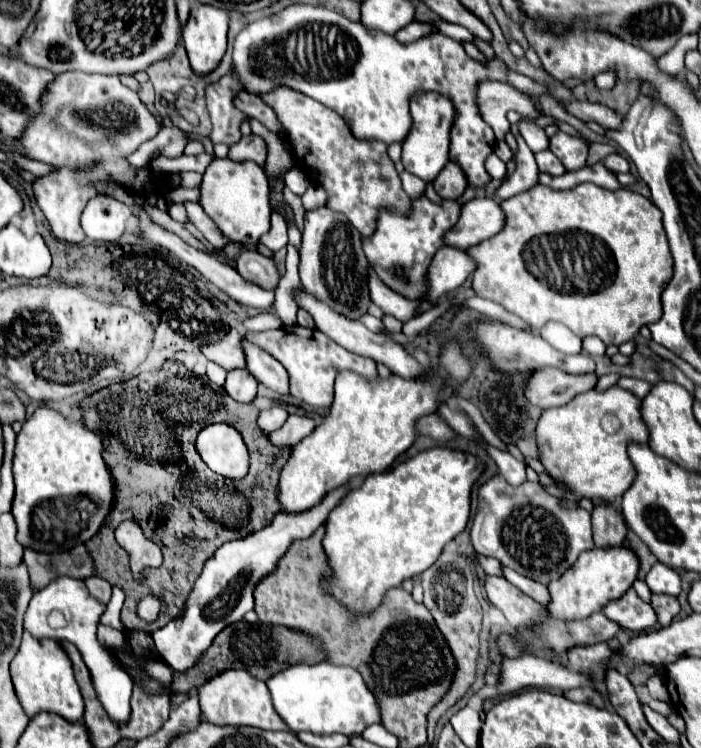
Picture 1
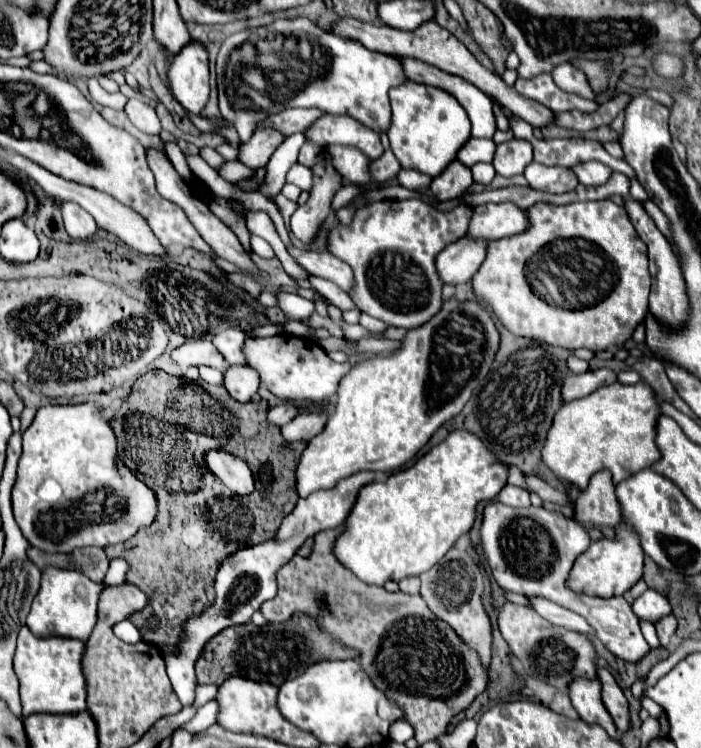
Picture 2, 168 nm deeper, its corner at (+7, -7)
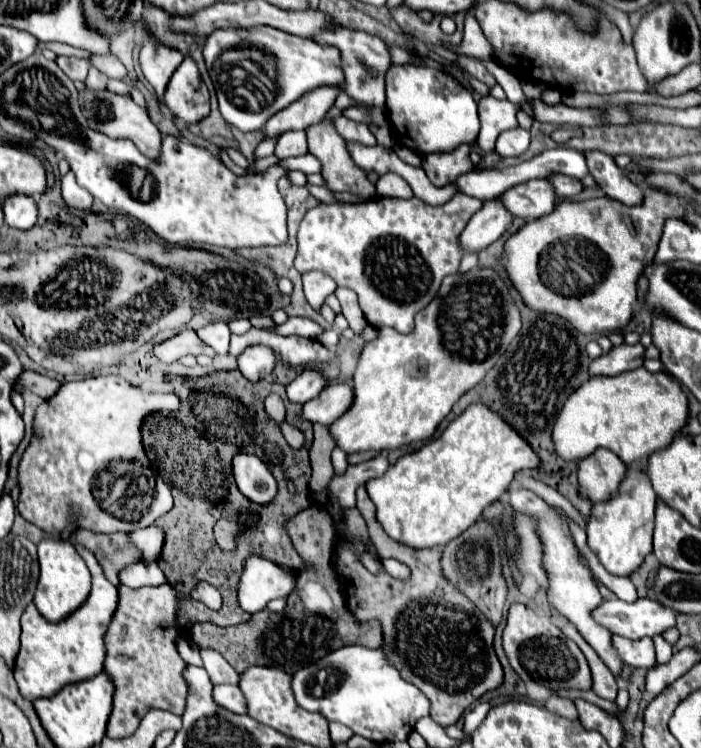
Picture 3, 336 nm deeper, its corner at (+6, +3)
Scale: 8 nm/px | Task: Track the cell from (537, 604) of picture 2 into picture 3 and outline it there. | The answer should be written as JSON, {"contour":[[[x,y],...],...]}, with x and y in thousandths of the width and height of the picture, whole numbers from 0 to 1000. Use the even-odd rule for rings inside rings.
{"contour":[[[926,798],[903,806],[874,801],[846,814],[843,822],[857,838],[897,854],[914,854],[920,849],[932,852],[963,836],[963,817]]]}

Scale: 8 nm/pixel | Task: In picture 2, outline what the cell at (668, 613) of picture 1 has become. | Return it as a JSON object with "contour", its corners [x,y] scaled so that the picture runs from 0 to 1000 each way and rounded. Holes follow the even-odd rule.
{"contour":[[[953,822],[953,825],[947,825],[944,830],[936,833],[936,846],[939,846],[939,854],[942,854],[944,865],[956,862],[956,852],[961,849],[961,844],[964,844],[964,828],[961,828],[961,822]]]}

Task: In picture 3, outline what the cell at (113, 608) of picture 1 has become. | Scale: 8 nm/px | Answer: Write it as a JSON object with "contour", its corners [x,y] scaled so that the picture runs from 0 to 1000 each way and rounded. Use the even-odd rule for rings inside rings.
{"contour":[[[210,705],[201,710],[187,710],[187,713],[181,713],[181,718],[201,737],[204,750],[213,750],[213,753],[224,750],[227,737],[230,737],[230,718],[233,718],[233,710],[227,705]]]}

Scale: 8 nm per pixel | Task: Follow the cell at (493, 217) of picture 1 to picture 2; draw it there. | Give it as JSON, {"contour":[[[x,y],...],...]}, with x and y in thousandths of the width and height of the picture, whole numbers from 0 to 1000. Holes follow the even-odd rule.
{"contour":[[[693,271],[676,279],[668,314],[679,320],[716,320],[739,314],[756,303],[750,279],[733,271]]]}

